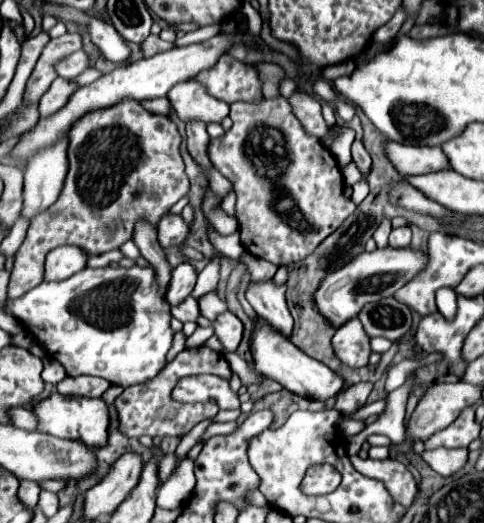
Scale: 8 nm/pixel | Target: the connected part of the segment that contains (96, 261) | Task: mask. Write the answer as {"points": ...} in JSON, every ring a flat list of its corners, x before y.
{"points":[[116,249,116,251,108,251,108,253,102,253,102,255,92,255,88,259,88,267,108,267,110,263,114,261,120,261,124,255]]}

